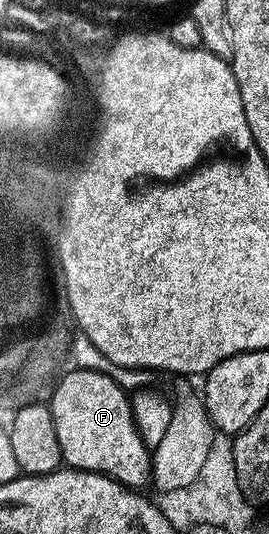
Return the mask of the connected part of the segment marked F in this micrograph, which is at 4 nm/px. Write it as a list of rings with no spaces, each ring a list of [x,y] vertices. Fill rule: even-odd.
[[[92,367],[63,372],[48,402],[60,439],[62,460],[69,468],[103,473],[138,491],[151,480],[151,450],[134,421],[131,394],[106,373]]]

